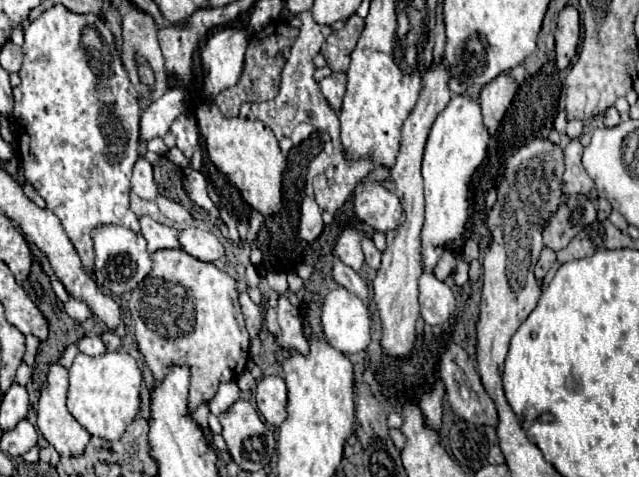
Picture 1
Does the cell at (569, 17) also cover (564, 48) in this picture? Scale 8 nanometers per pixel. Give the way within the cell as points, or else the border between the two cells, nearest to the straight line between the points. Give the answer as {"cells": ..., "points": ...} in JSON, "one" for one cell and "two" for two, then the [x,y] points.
{"cells":"one","points":[[566,33]]}

